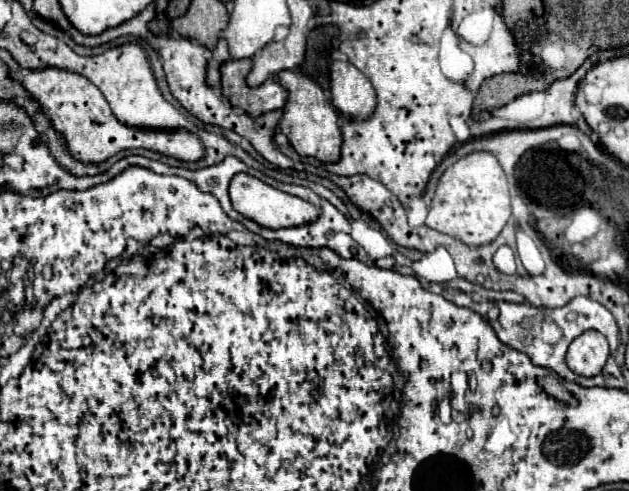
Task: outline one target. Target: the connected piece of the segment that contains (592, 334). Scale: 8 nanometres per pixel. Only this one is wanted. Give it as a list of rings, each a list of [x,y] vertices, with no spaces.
[[[595,330],[583,332],[575,338],[567,350],[567,366],[585,378],[601,374],[605,362],[609,358],[609,344],[605,336]]]

